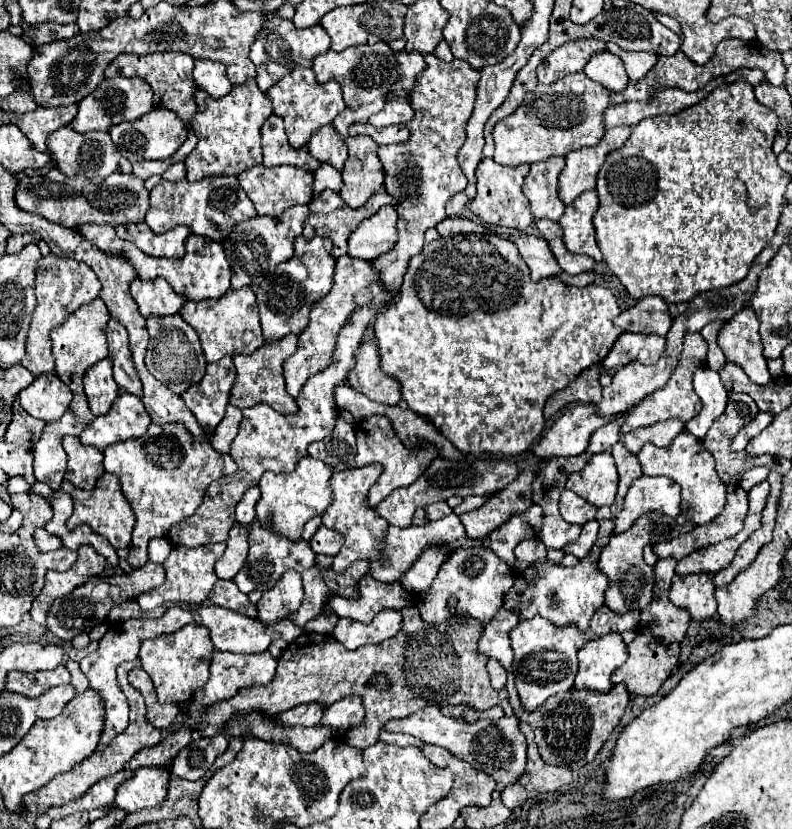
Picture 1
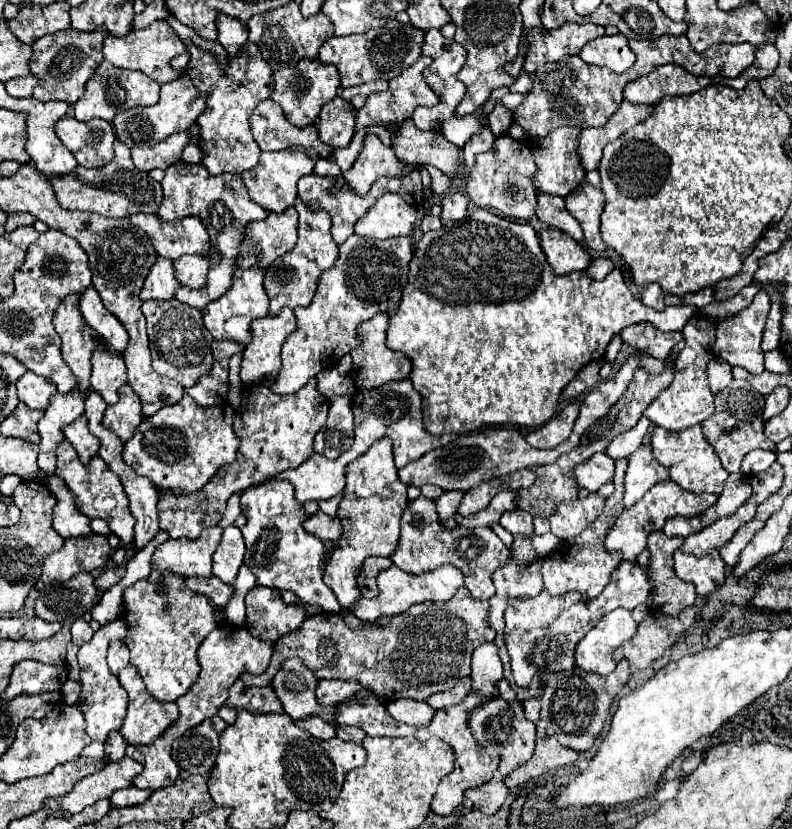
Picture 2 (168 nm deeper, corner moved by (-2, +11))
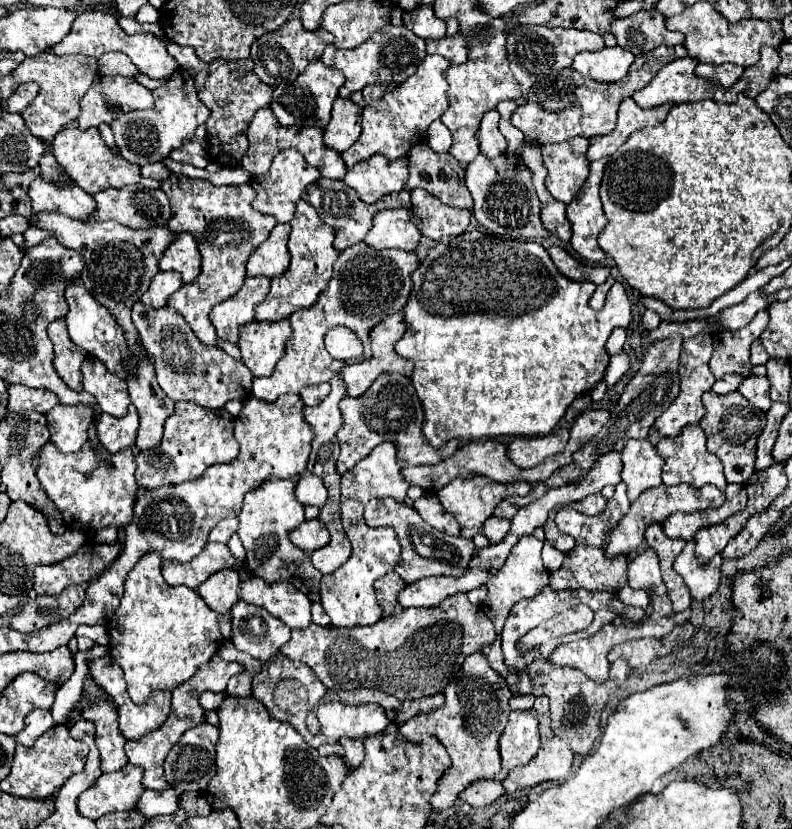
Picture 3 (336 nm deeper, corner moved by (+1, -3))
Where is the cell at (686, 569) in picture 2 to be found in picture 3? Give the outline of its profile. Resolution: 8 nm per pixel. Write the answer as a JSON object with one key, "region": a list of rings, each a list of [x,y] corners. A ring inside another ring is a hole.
{"region":[[[695,540],[687,542],[687,546],[683,548],[683,552],[677,556],[673,564],[673,570],[685,580],[695,600],[705,600],[717,590],[719,578],[721,578],[719,568],[721,568],[721,556],[715,556],[707,564],[701,564],[697,560]]]}

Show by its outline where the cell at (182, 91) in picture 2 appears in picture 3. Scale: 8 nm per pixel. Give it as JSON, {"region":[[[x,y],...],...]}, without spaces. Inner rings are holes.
{"region":[[[179,67],[174,72],[169,82],[161,88],[153,90],[153,108],[149,110],[135,110],[119,116],[117,120],[111,122],[113,134],[115,134],[115,144],[119,148],[119,154],[139,166],[151,164],[151,162],[161,162],[167,158],[175,148],[183,146],[191,136],[195,134],[197,126],[205,124],[209,118],[209,108],[197,98],[194,80],[186,70]]]}

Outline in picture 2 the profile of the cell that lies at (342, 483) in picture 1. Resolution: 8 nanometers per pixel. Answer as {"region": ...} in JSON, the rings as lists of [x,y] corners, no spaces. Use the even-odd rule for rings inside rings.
{"region":[[[386,436],[372,444],[366,454],[346,466],[346,488],[338,504],[338,518],[344,526],[344,532],[324,572],[326,586],[336,594],[338,602],[344,608],[352,606],[360,598],[356,576],[364,558],[390,556],[396,550],[396,542],[400,536],[400,518],[406,506],[406,486],[398,478],[398,470],[392,458],[392,442]]]}

